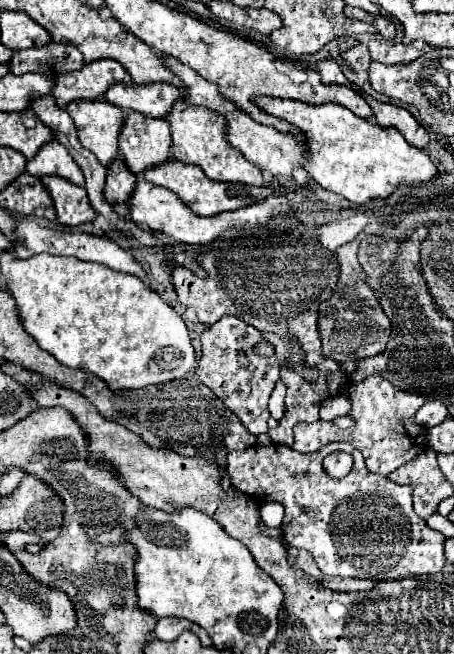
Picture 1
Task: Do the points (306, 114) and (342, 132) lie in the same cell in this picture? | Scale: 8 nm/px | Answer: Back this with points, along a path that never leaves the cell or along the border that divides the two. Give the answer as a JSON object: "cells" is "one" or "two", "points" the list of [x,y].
{"cells":"one","points":[[319,123],[339,133]]}

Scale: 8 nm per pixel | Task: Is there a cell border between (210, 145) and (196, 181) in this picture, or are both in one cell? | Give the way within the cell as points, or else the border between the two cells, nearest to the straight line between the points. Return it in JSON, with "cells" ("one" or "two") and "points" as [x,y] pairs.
{"cells":"two","points":[[172,158],[199,166],[210,180],[215,180],[216,182],[247,184],[248,186],[257,187],[267,186],[268,184]]}

